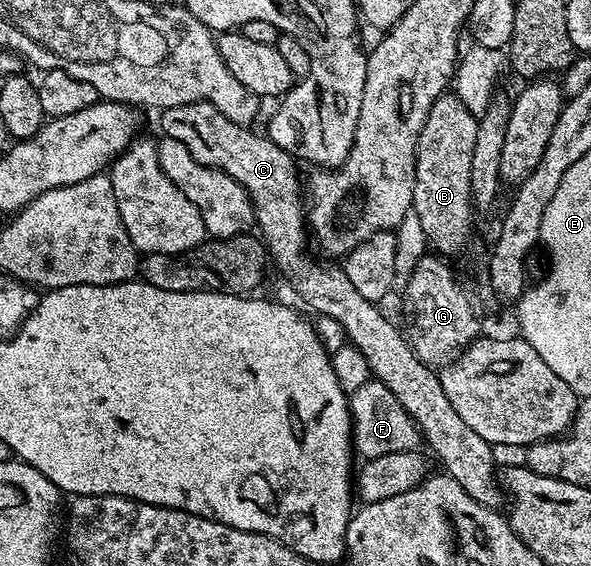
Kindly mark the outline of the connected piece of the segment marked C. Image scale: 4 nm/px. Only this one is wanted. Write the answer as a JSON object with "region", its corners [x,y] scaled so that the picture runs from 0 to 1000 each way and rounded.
{"region":[[[318,182],[315,186],[298,186],[296,189],[279,191],[279,194],[272,198],[272,203],[272,237],[279,240],[279,244],[305,249],[305,256],[311,256],[311,263],[318,263],[318,270],[325,270],[325,277],[332,277],[332,284],[338,284],[338,292],[352,292],[354,295],[364,295],[379,306],[386,306],[386,313],[393,313],[401,320],[404,327],[409,329],[411,334],[416,336],[420,348],[430,364],[430,392],[433,396],[435,406],[440,410],[440,420],[443,428],[450,431],[450,442],[453,445],[455,456],[460,459],[462,470],[465,465],[465,468],[470,470],[474,477],[477,477],[479,489],[484,491],[494,505],[497,505],[499,518],[504,519],[506,525],[511,527],[513,532],[526,542],[526,551],[536,553],[540,557],[553,557],[555,560],[563,560],[567,567],[575,567],[575,574],[582,574],[582,588],[585,590],[587,601],[591,601],[591,604],[597,608],[599,613],[616,627],[616,631],[621,633],[621,645],[626,647],[628,664],[631,664],[635,670],[641,670],[643,675],[646,675],[650,680],[657,680],[657,687],[663,687],[663,694],[670,694],[670,705],[677,708],[680,716],[684,716],[684,723],[697,737],[697,744],[701,749],[704,749],[704,753],[707,753],[707,760],[711,763],[712,774],[717,777],[717,783],[723,783],[723,786],[728,788],[731,795],[734,795],[736,804],[741,807],[743,814],[748,816],[746,830],[753,834],[753,837],[766,843],[770,850],[773,850],[773,853],[778,857],[778,864],[785,864],[785,871],[792,871],[792,878],[799,878],[802,883],[805,883],[805,887],[819,890],[821,896],[831,899],[841,898],[844,894],[841,889],[846,887],[848,882],[851,887],[853,869],[846,859],[846,846],[839,837],[839,832],[836,839],[836,802],[839,802],[838,792],[826,779],[819,779],[819,774],[812,772],[810,767],[804,763],[804,760],[795,758],[790,746],[787,746],[783,739],[778,737],[778,731],[772,730],[772,726],[766,723],[763,710],[758,708],[756,696],[751,694],[751,686],[746,680],[746,673],[743,670],[743,657],[736,654],[733,647],[728,647],[726,643],[717,641],[707,634],[706,624],[701,622],[701,615],[697,615],[695,608],[690,604],[689,594],[685,590],[680,594],[679,588],[673,587],[672,581],[667,580],[665,574],[660,572],[650,558],[646,558],[645,548],[648,544],[641,541],[641,537],[623,532],[616,525],[609,525],[609,516],[604,514],[599,505],[596,505],[596,496],[589,496],[584,477],[580,477],[577,470],[543,472],[543,468],[538,466],[536,461],[531,459],[521,445],[518,445],[518,422],[521,429],[521,373],[514,364],[514,323],[513,318],[511,323],[508,318],[504,318],[506,290],[501,286],[497,276],[492,274],[491,269],[481,265],[481,261],[474,256],[462,253],[460,247],[448,237],[435,239],[435,235],[430,233],[430,228],[425,228],[423,224],[409,224],[399,214],[386,214],[386,207],[379,207],[379,200],[372,200],[372,193],[365,193],[355,182]]]}

